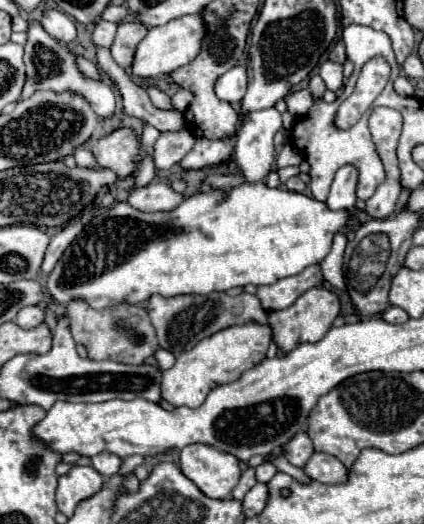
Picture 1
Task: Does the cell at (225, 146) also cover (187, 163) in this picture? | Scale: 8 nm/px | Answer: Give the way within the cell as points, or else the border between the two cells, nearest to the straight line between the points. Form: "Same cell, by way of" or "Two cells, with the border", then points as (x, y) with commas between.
Same cell, by way of (196, 162)

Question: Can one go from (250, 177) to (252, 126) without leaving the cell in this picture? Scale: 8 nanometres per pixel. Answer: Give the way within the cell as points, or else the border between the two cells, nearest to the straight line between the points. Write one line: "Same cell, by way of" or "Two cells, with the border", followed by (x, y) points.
Same cell, by way of (243, 149)

